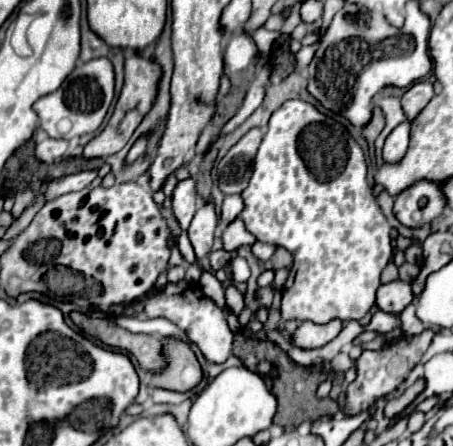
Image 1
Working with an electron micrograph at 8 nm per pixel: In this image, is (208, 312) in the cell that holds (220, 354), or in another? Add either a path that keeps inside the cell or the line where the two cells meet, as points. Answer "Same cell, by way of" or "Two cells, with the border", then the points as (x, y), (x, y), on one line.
Same cell, by way of (211, 333)

